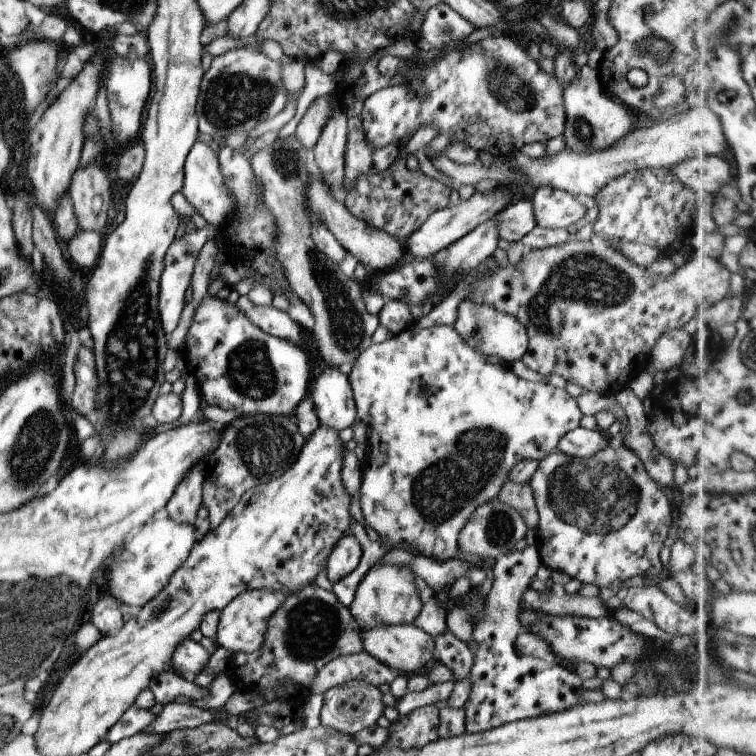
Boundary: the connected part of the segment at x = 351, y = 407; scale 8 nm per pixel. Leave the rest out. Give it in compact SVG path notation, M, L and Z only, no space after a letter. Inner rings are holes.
M328 367L315 381L316 388L308 396L312 397L321 424L338 433L353 426L358 418L348 376Z

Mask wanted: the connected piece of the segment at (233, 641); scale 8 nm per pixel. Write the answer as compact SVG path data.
M262 589L245 590L237 597L234 597L221 611L221 618L217 628L217 642L216 646L222 646L233 653L248 653L258 650L264 642L265 632L267 631L267 624L269 618L282 606L286 597L290 595L286 591L266 591Z

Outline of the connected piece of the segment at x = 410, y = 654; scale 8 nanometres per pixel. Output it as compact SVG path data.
M378 624L367 631L361 630L362 642L365 651L380 662L386 663L398 675L406 676L418 673L424 669L434 658L437 658L434 637L424 632L414 624L382 625Z

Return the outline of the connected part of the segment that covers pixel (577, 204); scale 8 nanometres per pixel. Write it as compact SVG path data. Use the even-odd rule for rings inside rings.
M548 185L539 186L531 201L537 224L549 229L568 228L586 214L591 203Z

